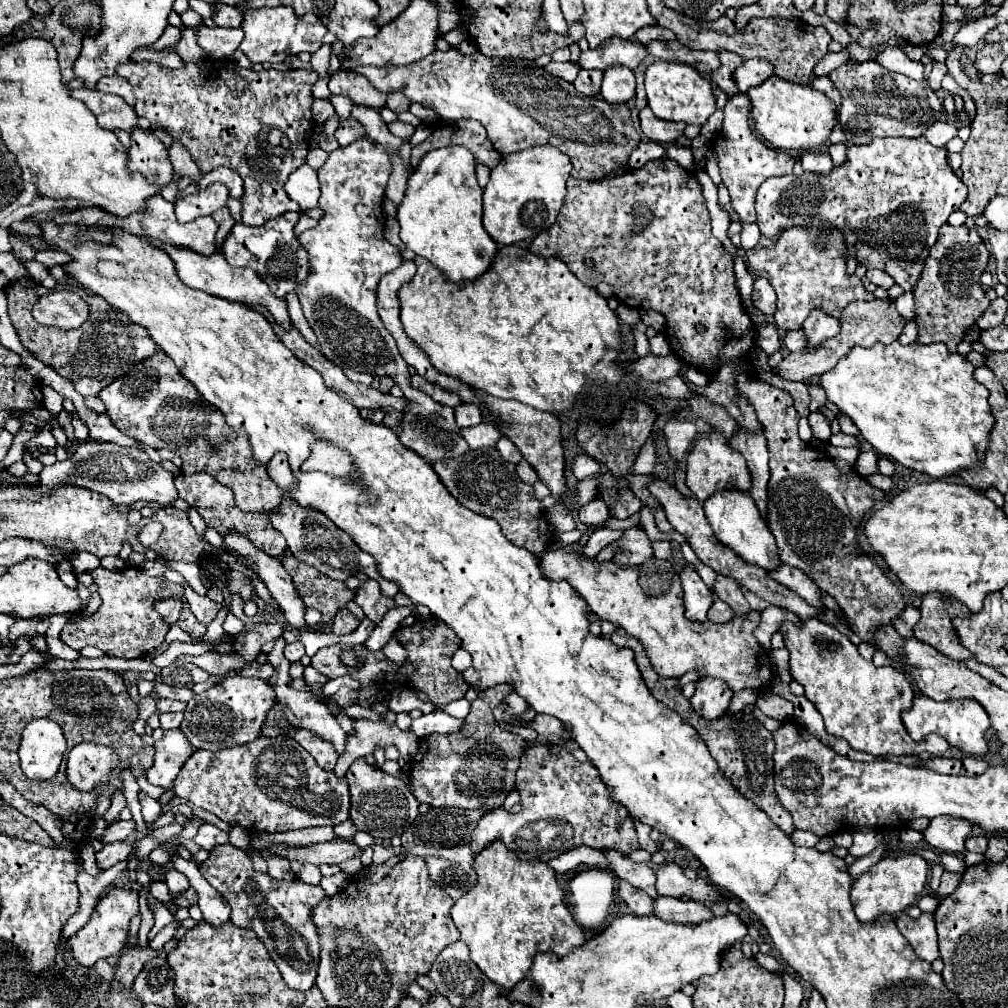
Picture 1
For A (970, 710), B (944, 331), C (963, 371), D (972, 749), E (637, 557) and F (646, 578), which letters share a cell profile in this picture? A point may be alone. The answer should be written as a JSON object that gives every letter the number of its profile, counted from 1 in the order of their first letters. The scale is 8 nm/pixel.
{"A":1,"B":2,"C":3,"D":1,"E":4,"F":5}

